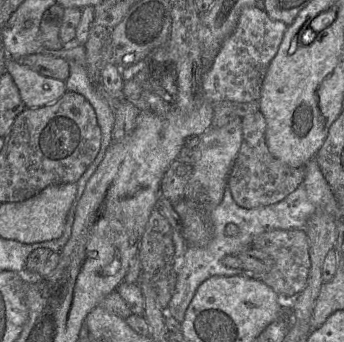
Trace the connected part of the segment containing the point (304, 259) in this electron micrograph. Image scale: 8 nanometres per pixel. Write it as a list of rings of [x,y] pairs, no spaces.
[[[276,229],[262,233],[254,239],[252,247],[266,252],[274,261],[274,266],[266,274],[249,274],[277,292],[283,299],[293,300],[307,286],[311,269],[309,240],[303,229]]]

